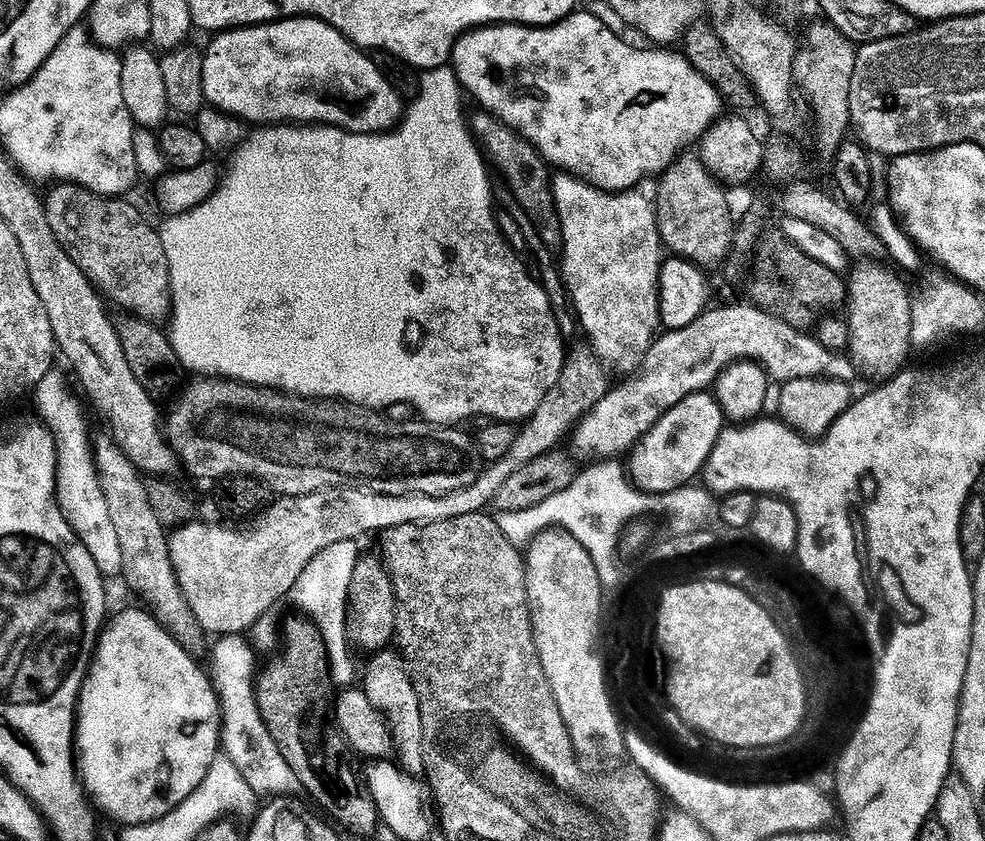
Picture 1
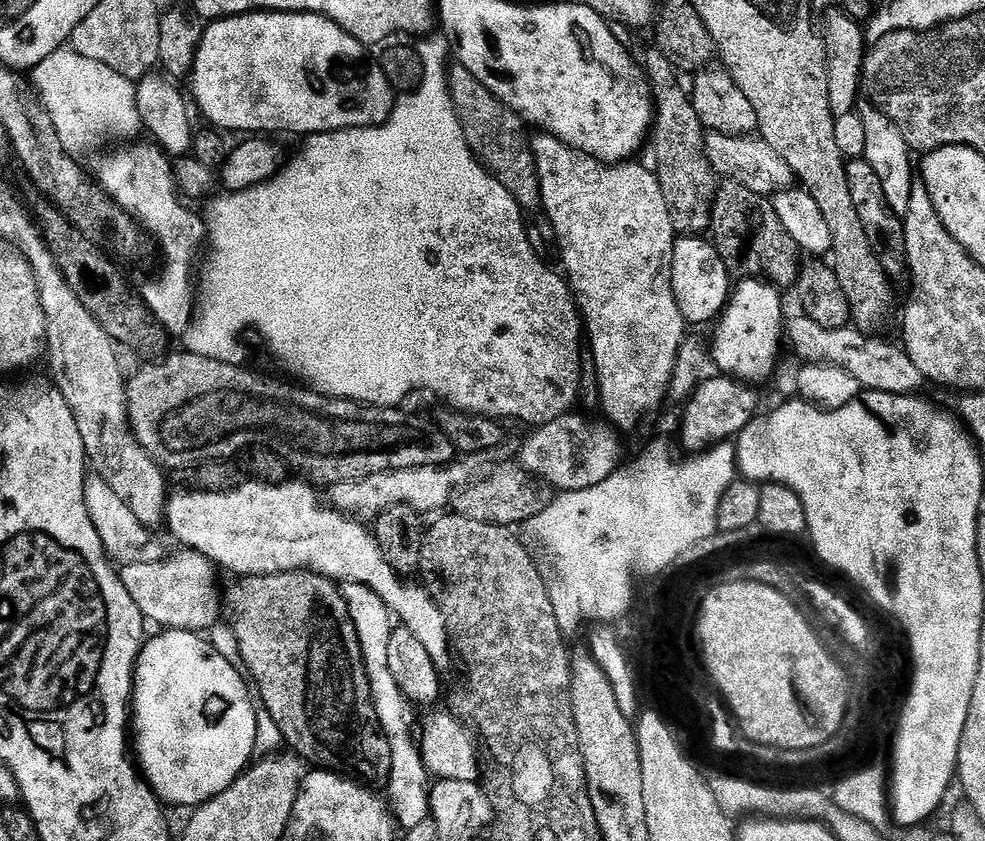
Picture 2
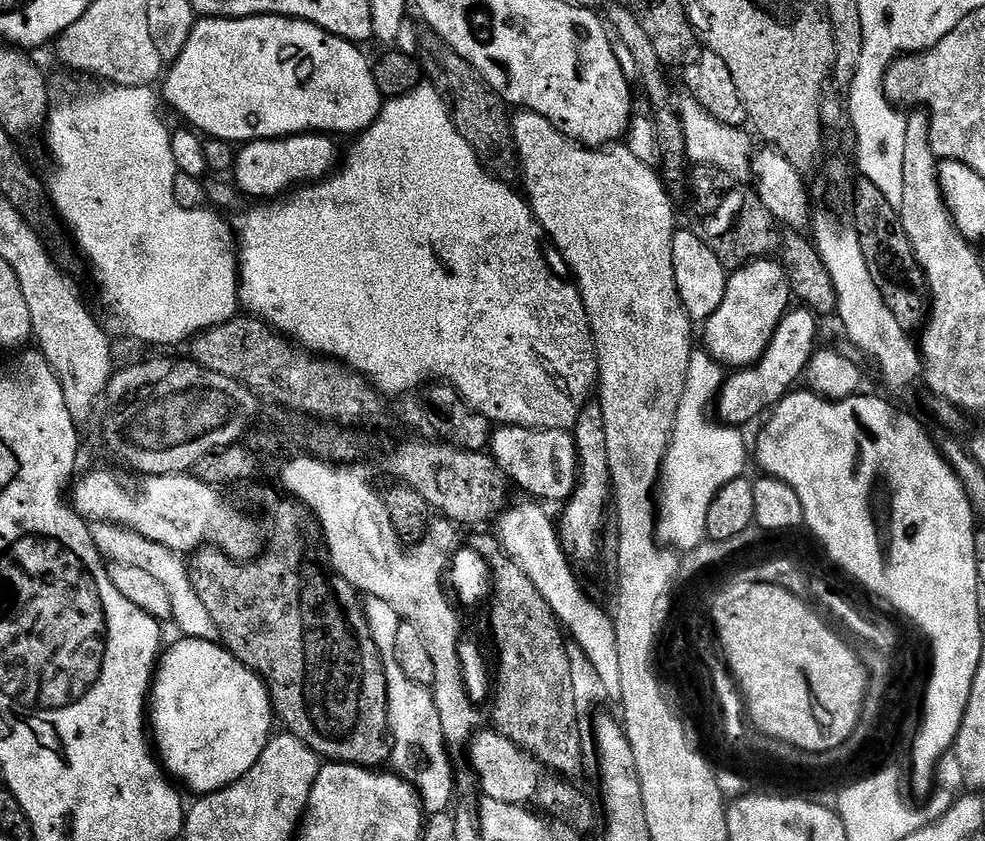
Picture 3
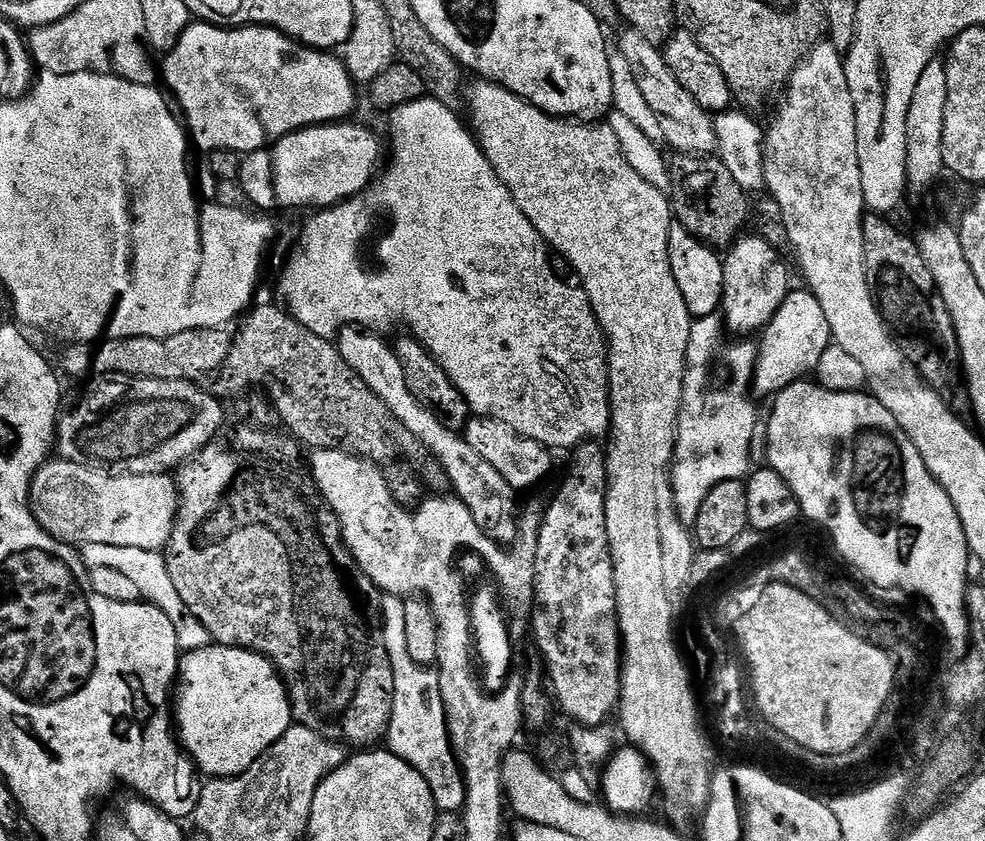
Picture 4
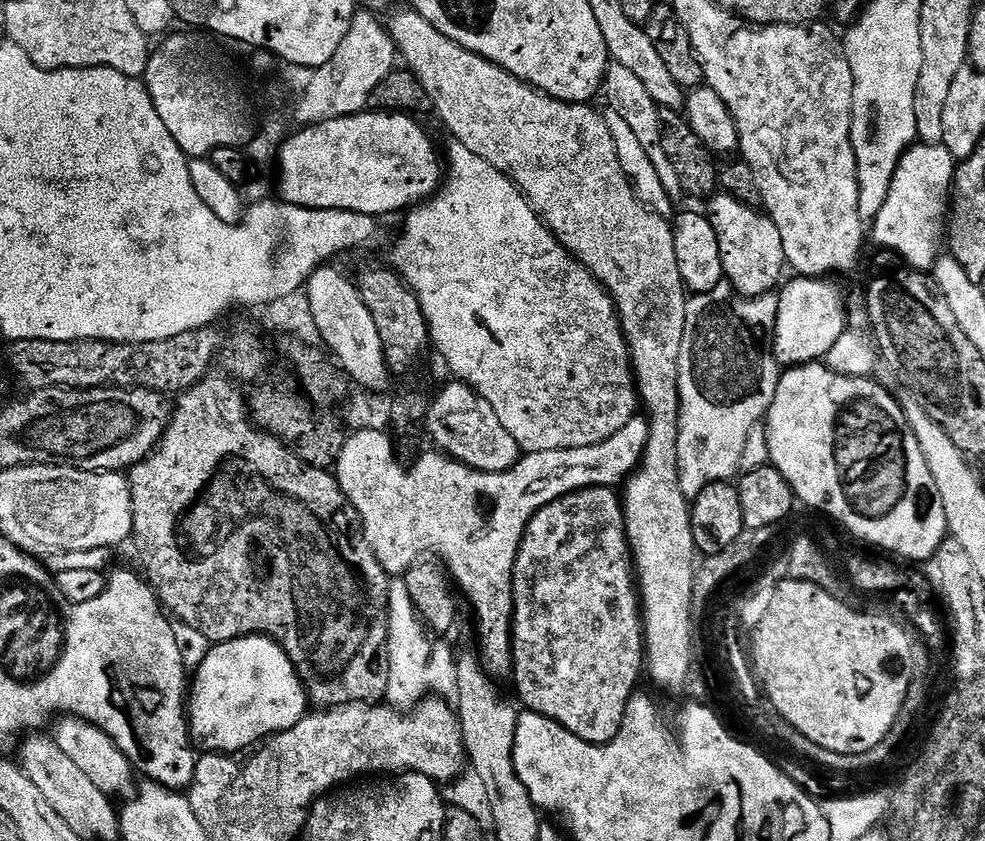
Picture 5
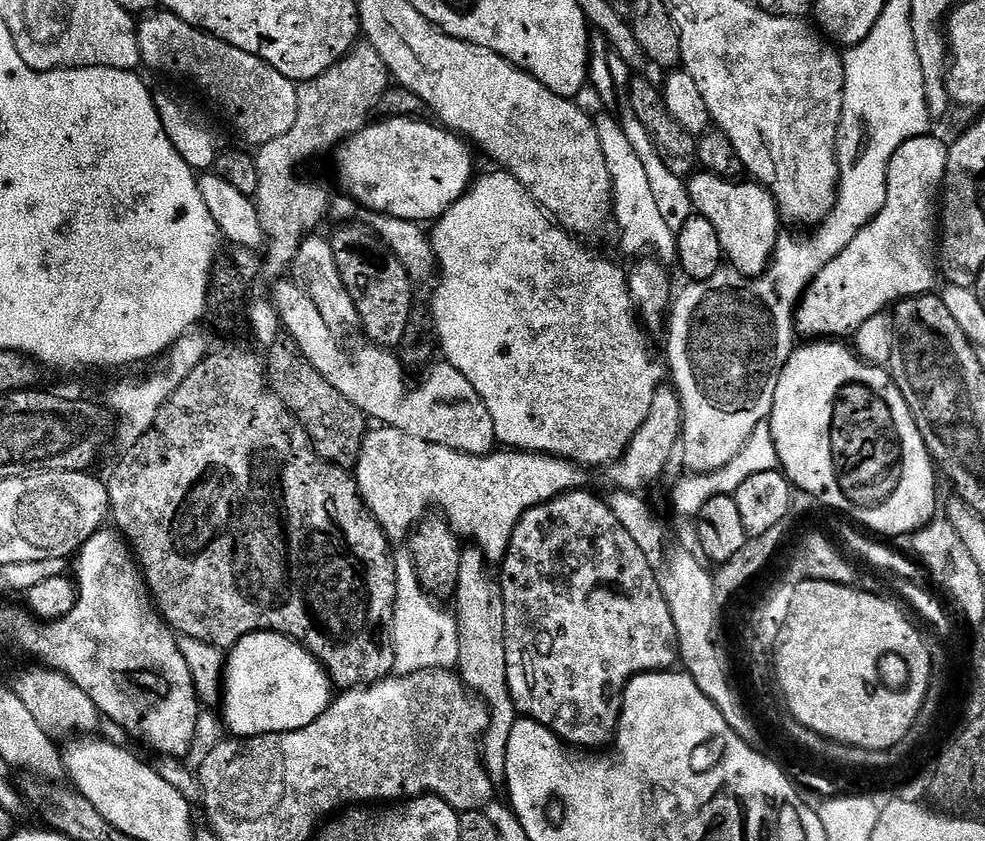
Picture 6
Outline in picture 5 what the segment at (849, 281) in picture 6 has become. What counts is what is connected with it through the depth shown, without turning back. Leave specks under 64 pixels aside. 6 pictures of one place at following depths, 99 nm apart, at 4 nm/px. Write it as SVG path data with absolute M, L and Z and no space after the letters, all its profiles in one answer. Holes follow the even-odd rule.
M943 144L912 145L900 157L890 182L890 194L870 224L870 240L888 252L897 252L903 263L917 270L931 270L946 244L950 193L958 162ZM940 247L942 249L940 249ZM802 275L792 279L796 280L779 289L776 302L776 359L784 366L814 364L827 357L830 346L834 346L846 331L844 300L827 284L827 279Z

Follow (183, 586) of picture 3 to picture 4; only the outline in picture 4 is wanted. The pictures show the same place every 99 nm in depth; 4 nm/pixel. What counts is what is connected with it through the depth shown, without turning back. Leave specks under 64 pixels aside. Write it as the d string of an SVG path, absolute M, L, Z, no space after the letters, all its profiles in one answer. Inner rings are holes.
M89 544L83 549L82 555L89 569L109 568L118 570L118 574L126 574L126 578L131 578L134 586L141 588L143 595L157 608L162 609L166 618L170 618L178 642L185 653L196 652L213 643L212 635L208 633L206 626L189 610L186 602L182 600L182 594L178 594L178 586L174 586L174 578L168 569L168 561L160 552L147 552L109 544Z

